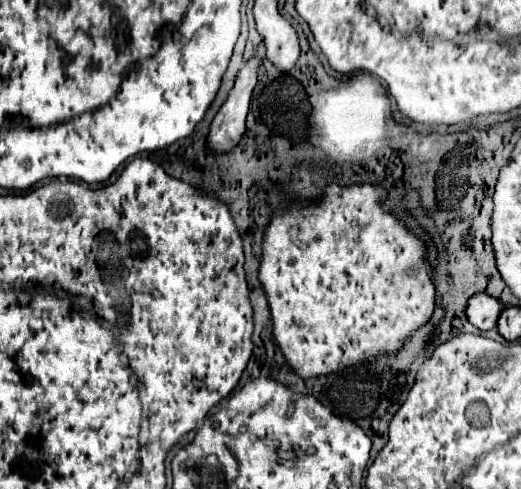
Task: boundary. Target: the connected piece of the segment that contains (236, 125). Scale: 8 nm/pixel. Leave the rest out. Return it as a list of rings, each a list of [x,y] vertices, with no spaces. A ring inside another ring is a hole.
[[[253,57],[245,63],[245,67],[239,71],[237,81],[233,89],[229,91],[227,101],[215,115],[209,135],[207,135],[207,149],[211,153],[229,153],[231,149],[237,147],[241,137],[245,135],[245,117],[249,113],[249,101],[251,101],[251,91],[257,83],[257,67],[261,59]]]

